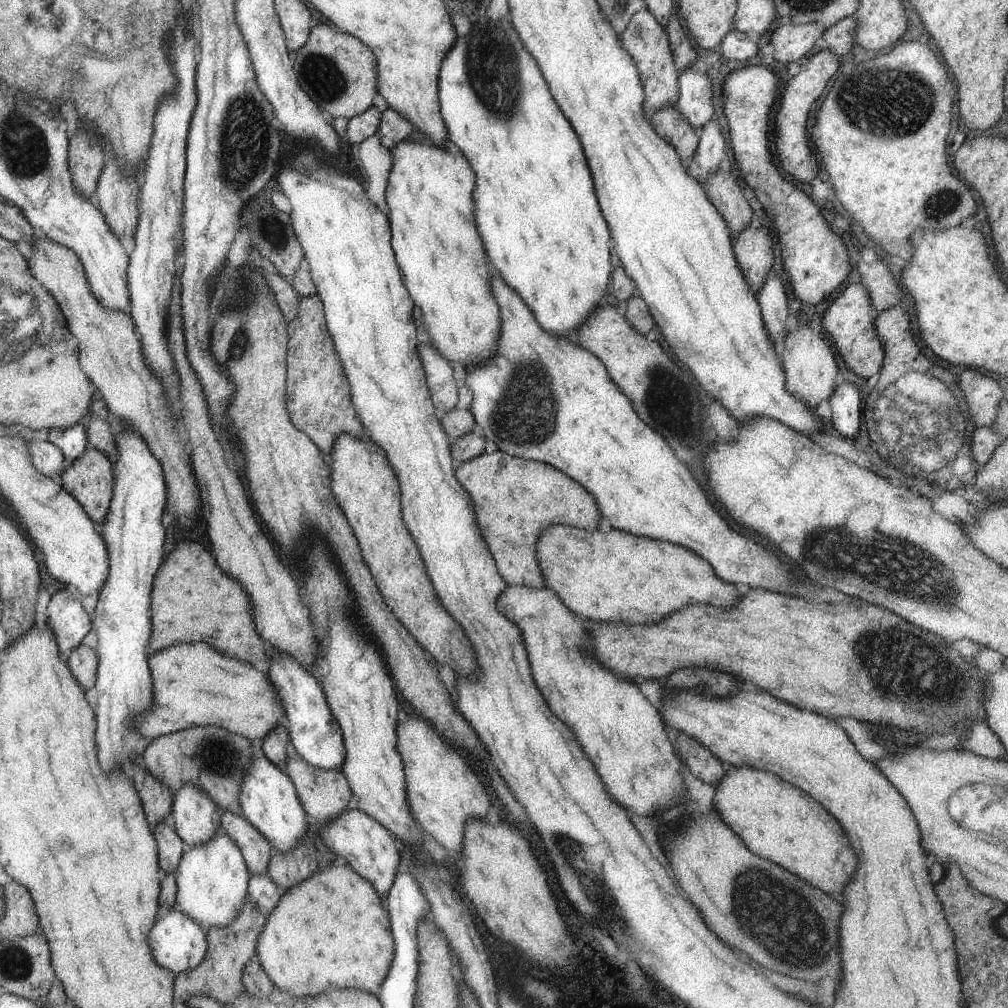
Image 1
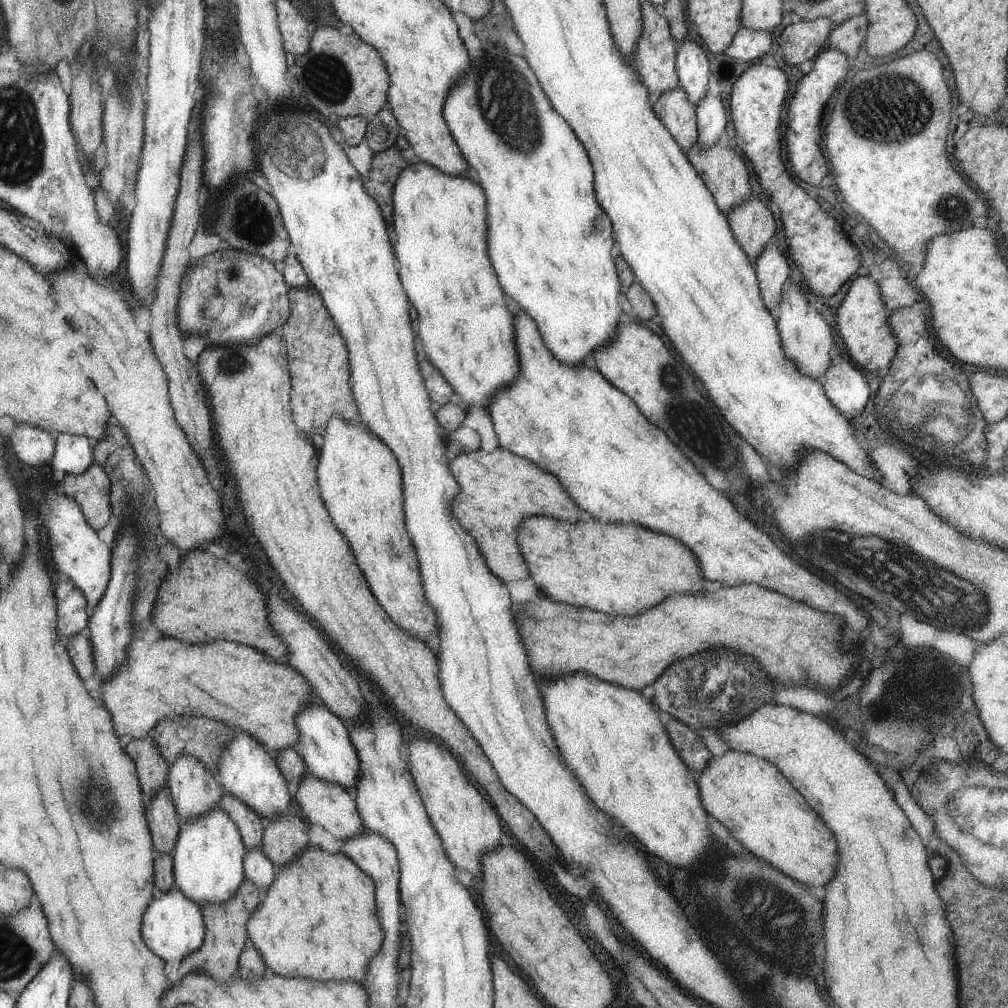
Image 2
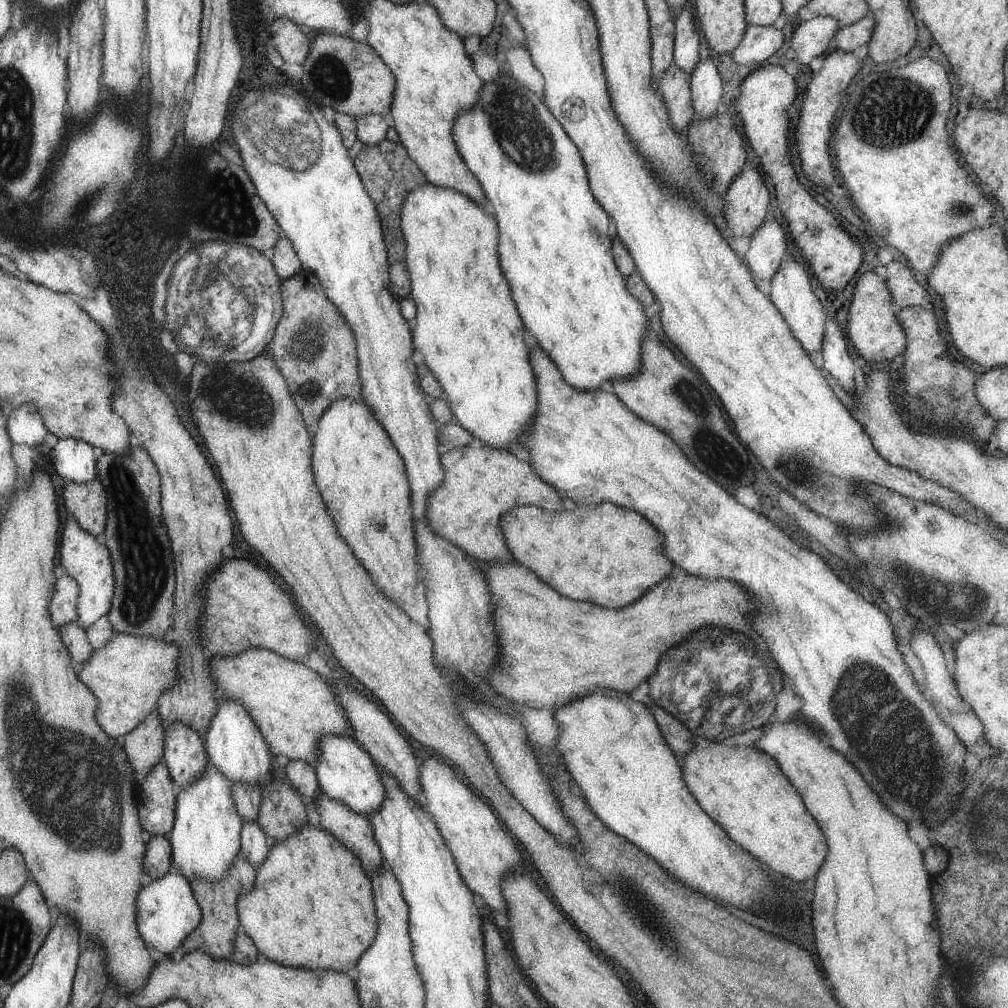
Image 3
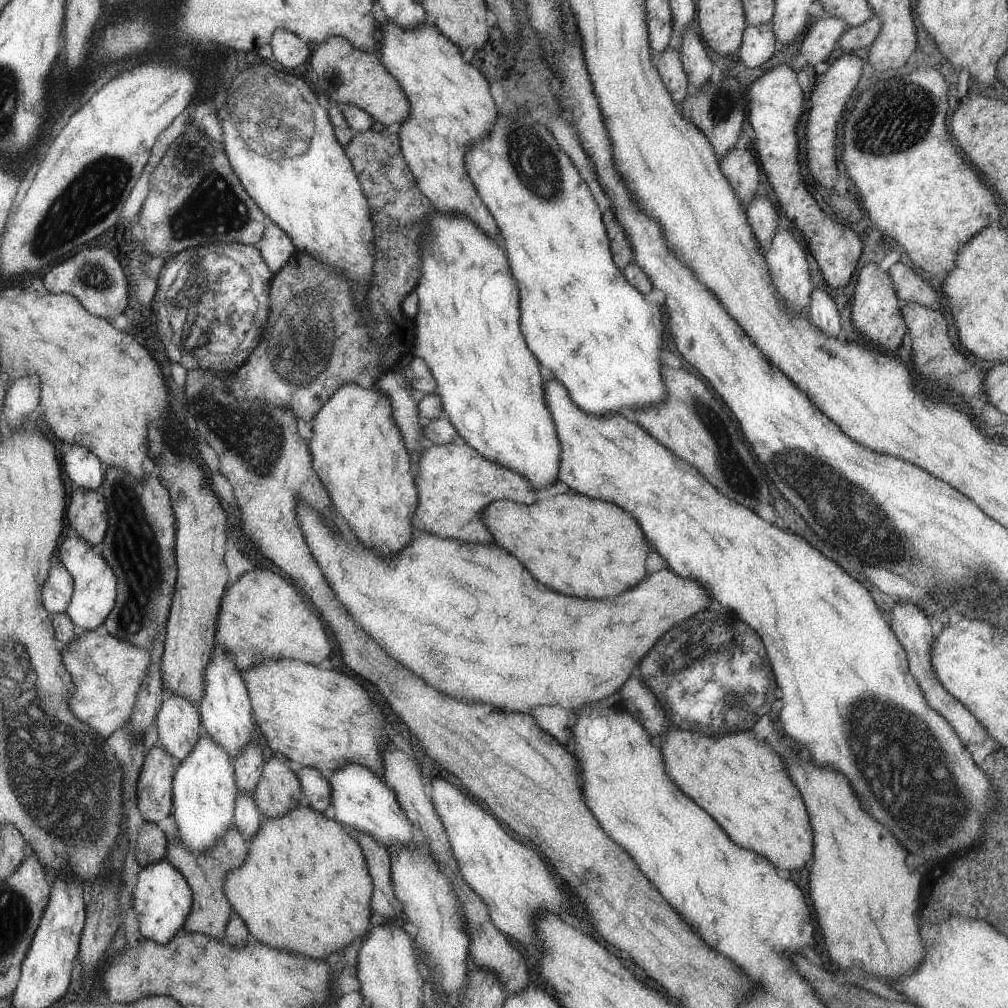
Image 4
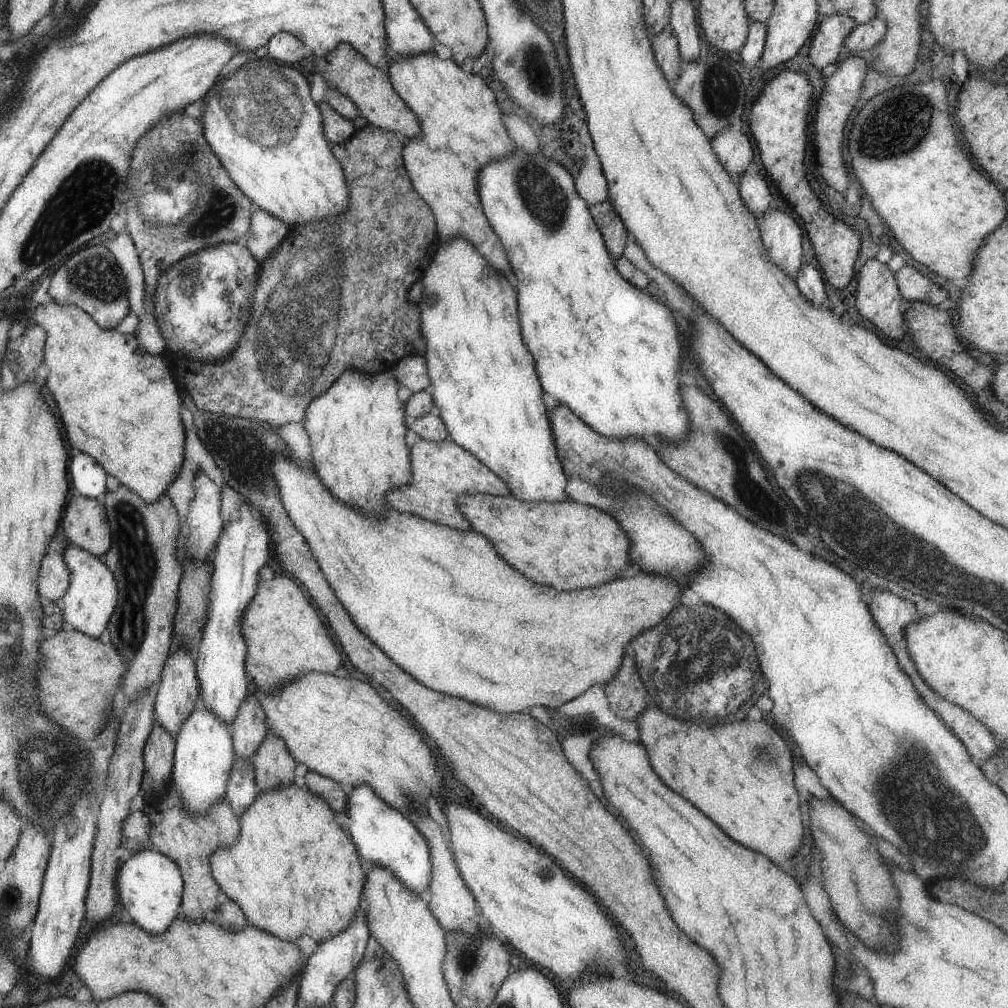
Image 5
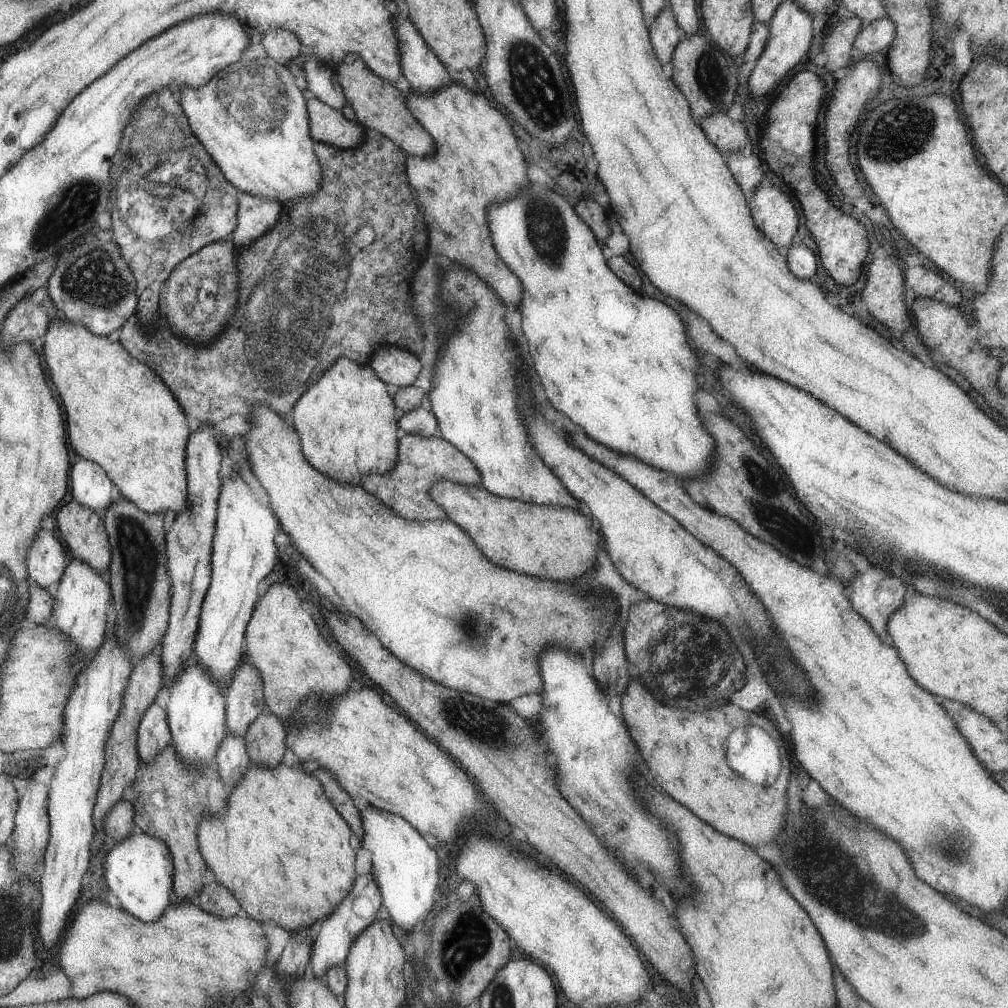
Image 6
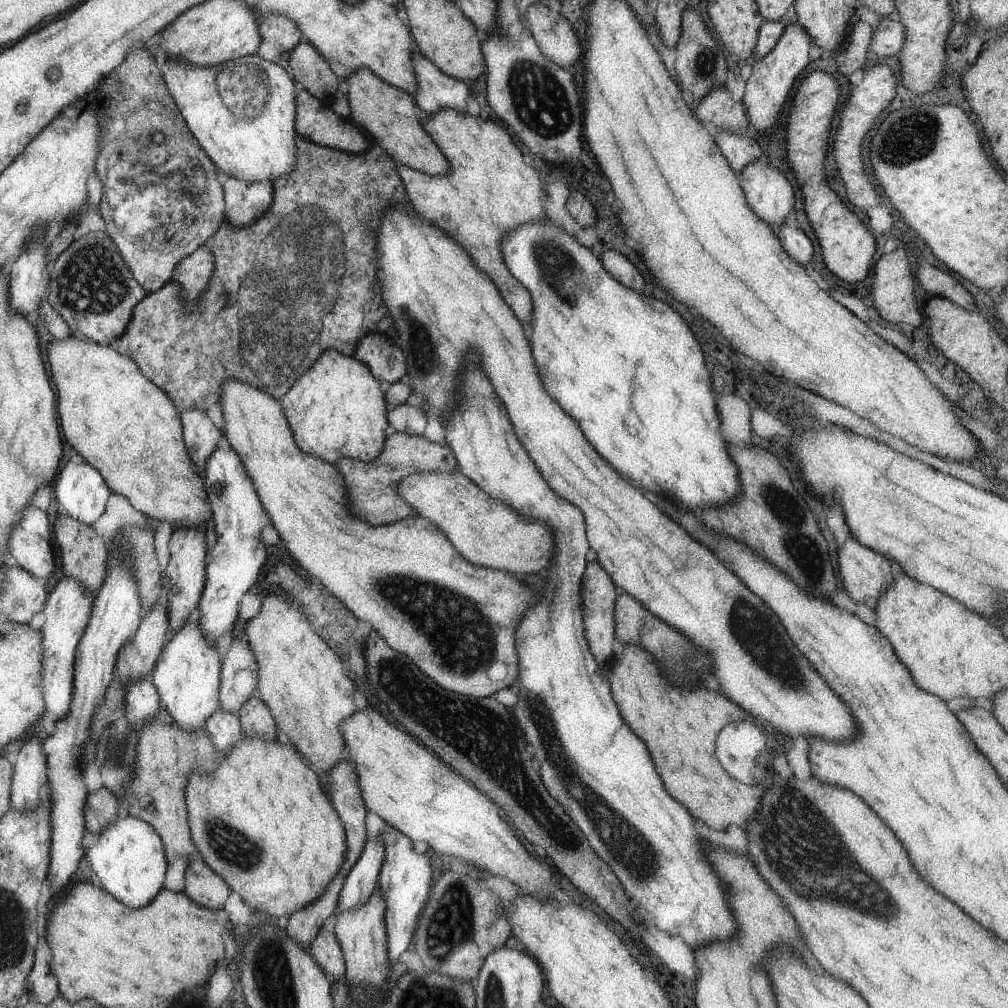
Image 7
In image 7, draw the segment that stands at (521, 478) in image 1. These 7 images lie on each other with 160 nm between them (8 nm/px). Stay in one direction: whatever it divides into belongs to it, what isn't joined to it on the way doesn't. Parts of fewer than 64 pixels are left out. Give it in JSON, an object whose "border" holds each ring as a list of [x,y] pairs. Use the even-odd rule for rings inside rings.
{"border":[[[404,403],[397,406],[390,412],[387,410],[387,419],[390,426],[390,432],[386,437],[383,451],[372,462],[359,461],[348,457],[341,458],[336,465],[340,474],[346,481],[347,491],[349,494],[349,507],[351,511],[362,520],[373,524],[374,526],[395,526],[398,521],[408,517],[418,516],[415,508],[407,503],[407,500],[398,492],[398,485],[402,479],[414,473],[454,473],[457,470],[457,460],[452,449],[448,445],[441,446],[427,437],[422,436],[424,429],[428,426],[426,411],[420,405],[412,406]]]}

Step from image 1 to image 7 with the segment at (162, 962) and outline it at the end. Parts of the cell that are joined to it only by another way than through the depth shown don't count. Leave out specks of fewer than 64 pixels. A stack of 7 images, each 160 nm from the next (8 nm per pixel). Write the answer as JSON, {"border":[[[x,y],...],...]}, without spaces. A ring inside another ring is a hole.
{"border":[[[131,817],[117,818],[98,835],[97,843],[86,853],[89,868],[102,882],[102,888],[109,891],[118,902],[134,909],[144,908],[164,888],[168,870],[168,856],[161,835],[151,823]]]}

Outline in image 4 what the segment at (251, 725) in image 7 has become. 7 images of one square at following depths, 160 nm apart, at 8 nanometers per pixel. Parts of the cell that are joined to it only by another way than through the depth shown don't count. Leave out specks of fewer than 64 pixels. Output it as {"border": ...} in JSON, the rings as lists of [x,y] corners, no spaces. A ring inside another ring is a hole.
{"border":[[[273,754],[253,792],[254,802],[266,819],[284,816],[300,805],[301,784],[285,761]]]}

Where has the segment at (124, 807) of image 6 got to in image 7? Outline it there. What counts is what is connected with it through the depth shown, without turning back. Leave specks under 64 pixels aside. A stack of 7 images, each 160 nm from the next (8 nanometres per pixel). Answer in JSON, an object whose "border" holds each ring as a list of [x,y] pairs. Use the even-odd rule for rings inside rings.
{"border":[[[106,787],[96,790],[94,794],[89,793],[85,810],[87,831],[97,836],[104,833],[109,824],[118,818],[118,803],[116,795]]]}

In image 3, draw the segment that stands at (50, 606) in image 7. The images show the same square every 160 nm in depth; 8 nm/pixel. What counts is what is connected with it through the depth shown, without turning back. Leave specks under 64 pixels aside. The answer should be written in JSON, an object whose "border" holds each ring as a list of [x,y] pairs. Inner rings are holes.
{"border":[[[69,517],[63,522],[60,557],[62,566],[77,579],[80,586],[78,620],[86,627],[90,626],[112,608],[113,594],[116,592],[116,574],[112,574],[110,552],[106,550],[106,546],[98,544],[98,540],[84,530],[76,519]]]}

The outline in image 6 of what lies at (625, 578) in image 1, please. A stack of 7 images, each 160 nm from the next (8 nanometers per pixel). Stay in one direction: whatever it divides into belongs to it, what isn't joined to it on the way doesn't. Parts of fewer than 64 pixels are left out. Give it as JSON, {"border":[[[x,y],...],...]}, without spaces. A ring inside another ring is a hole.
{"border":[[[437,481],[429,493],[444,507],[448,520],[462,526],[474,538],[486,558],[498,566],[552,580],[552,566],[546,568],[546,562],[554,548],[554,580],[560,582],[578,580],[598,564],[596,552],[602,548],[602,536],[592,528],[592,518],[576,510],[506,500],[486,491],[483,486],[469,487],[450,481]]]}

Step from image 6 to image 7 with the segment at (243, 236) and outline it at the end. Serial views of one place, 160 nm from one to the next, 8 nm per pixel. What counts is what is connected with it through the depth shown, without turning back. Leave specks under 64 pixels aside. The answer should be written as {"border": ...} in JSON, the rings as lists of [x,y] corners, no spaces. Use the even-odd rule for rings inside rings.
{"border":[[[230,177],[224,185],[226,214],[235,227],[253,225],[270,208],[275,200],[273,183],[251,183]]]}

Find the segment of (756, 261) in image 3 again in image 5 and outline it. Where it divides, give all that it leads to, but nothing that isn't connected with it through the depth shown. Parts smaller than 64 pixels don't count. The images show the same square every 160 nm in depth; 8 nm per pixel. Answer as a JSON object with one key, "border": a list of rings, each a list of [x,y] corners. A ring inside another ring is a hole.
{"border":[[[749,168],[741,174],[737,182],[740,196],[750,214],[755,216],[756,220],[761,219],[772,208],[770,204],[773,201],[766,178],[758,172],[757,168]]]}

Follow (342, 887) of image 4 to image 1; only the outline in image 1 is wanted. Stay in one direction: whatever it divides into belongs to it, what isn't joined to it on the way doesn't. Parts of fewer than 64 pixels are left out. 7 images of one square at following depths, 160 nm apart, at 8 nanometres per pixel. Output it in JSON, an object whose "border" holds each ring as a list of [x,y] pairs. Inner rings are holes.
{"border":[[[337,861],[331,867],[321,864],[314,870],[309,879],[282,895],[259,937],[256,959],[276,987],[296,998],[315,997],[342,989],[378,994],[395,953],[383,898],[368,879],[362,878],[348,863]]]}

